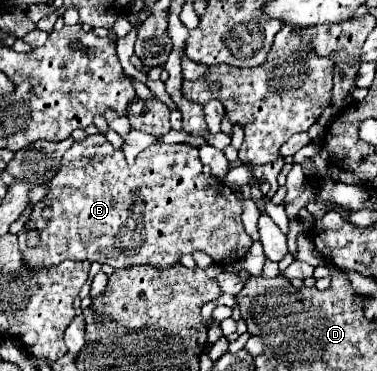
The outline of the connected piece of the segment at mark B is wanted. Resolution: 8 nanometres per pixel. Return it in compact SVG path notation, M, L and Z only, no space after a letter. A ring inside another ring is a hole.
M97 133L87 137L83 143L73 143L73 147L63 155L57 175L51 179L49 195L37 203L33 209L29 225L17 235L23 259L31 269L41 269L55 265L65 259L73 261L99 261L115 269L133 265L153 265L157 269L169 269L179 263L179 255L203 251L215 259L219 265L229 265L241 261L253 239L245 233L241 223L243 205L233 189L223 185L217 177L203 175L203 163L199 161L199 151L189 145L151 145L141 151L135 161L127 161L121 149L115 149L105 135ZM45 203L51 209L51 217L43 219L41 211ZM39 231L39 245L27 245L27 233Z

